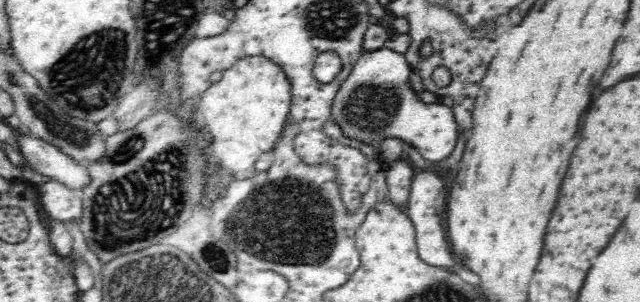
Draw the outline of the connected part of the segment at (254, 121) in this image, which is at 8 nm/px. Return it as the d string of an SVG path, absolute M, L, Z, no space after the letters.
M252 55L237 61L230 69L223 70L223 77L219 82L210 84L207 90L201 93L199 115L206 121L209 128L218 133L218 155L222 157L224 169L248 169L257 162L266 152L271 152L288 123L291 122L290 112L293 107L293 81L289 74L264 55Z

